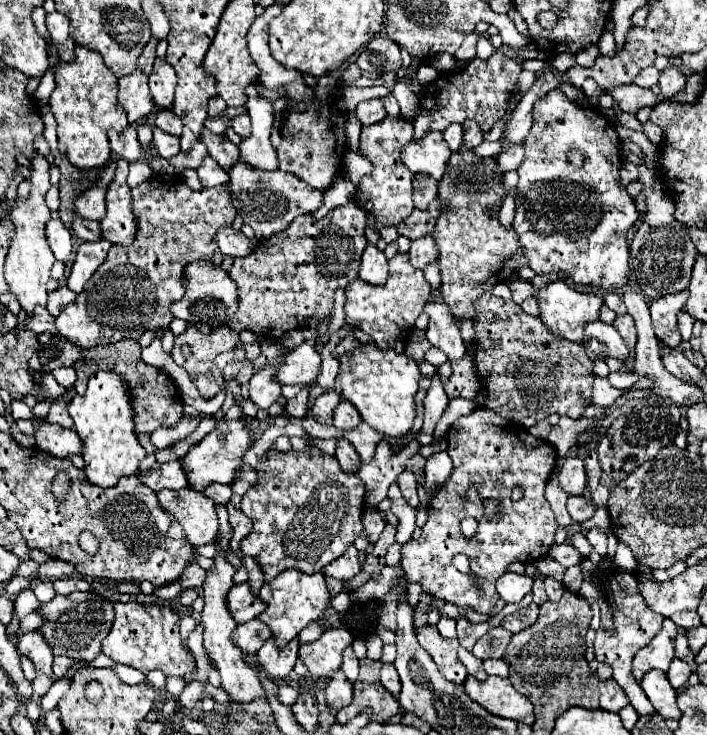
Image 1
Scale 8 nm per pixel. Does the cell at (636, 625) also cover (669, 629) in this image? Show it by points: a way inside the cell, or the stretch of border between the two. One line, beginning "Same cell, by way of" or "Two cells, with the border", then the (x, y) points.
Two cells, with the border (640, 684), (636, 681), (632, 671), (634, 657), (640, 649), (649, 645), (652, 639), (660, 632), (665, 618)

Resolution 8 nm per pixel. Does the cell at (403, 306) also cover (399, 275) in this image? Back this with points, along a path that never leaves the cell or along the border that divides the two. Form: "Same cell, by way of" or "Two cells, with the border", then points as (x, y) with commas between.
Same cell, by way of (399, 291)

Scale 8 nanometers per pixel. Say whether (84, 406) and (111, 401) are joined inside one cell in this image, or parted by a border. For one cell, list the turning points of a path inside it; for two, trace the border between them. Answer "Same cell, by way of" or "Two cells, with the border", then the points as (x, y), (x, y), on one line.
Same cell, by way of (92, 413)

